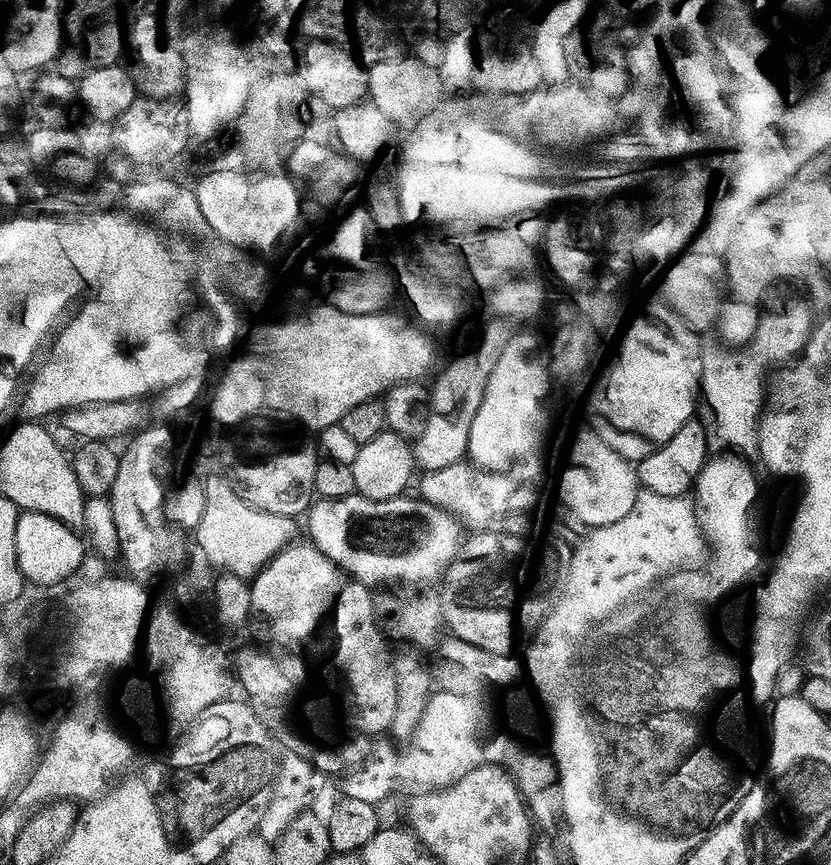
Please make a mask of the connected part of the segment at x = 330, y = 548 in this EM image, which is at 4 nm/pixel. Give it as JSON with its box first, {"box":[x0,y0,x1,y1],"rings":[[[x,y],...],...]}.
{"box":[307,494,462,586],"rings":[[[355,494],[348,497],[317,499],[307,513],[311,543],[326,554],[343,572],[347,572],[361,584],[416,584],[415,586],[439,585],[444,571],[456,560],[460,552],[462,525],[455,516],[441,508],[407,504],[407,499],[371,500]]]}

